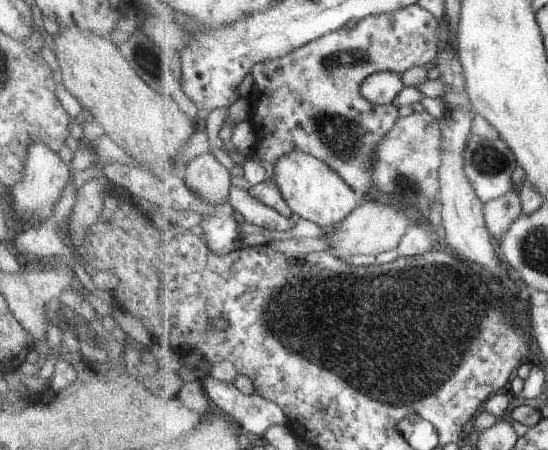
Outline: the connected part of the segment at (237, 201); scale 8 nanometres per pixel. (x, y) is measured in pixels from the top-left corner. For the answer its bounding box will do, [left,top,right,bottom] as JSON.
[229,187,296,231]

